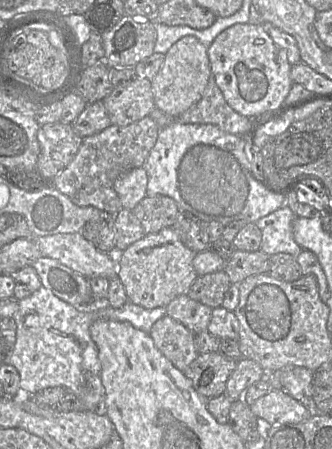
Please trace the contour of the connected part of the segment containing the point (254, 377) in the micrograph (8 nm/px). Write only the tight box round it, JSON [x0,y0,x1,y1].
[225,358,265,402]

